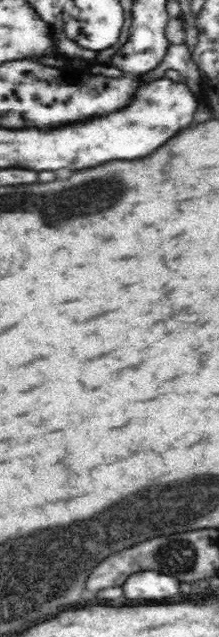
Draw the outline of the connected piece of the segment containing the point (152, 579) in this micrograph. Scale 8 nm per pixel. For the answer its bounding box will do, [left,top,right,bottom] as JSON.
[122,570,179,604]

